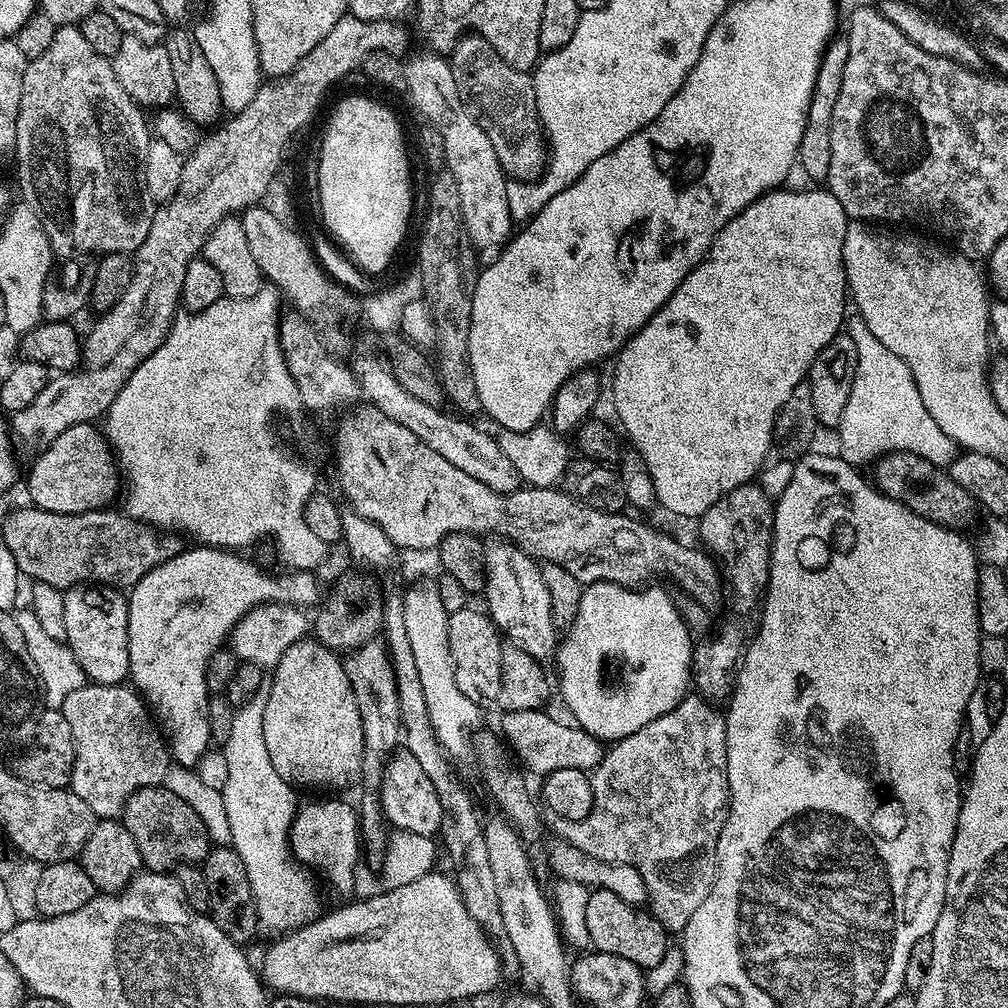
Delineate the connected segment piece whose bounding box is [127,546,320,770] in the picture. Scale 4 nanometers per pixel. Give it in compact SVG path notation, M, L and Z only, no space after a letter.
M207 546L185 547L174 558L162 562L154 570L146 573L138 583L127 593L128 597L128 649L130 650L130 662L128 663L128 675L135 691L142 697L145 705L150 709L155 723L158 725L169 749L170 756L177 765L184 768L195 769L199 760L209 751L213 743L210 734L210 718L208 717L208 697L210 689L208 686L208 667L213 664L214 657L225 647L226 641L231 637L236 624L252 608L257 608L263 604L294 604L297 606L309 606L316 604L320 600L320 584L315 580L313 573L308 570L284 570L281 576L275 576L272 572L267 572L264 568L259 568L252 560L247 560L244 554L228 548L210 548Z

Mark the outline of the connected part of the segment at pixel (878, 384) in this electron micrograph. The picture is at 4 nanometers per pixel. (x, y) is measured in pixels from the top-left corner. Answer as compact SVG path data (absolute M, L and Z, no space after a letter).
M859 314L853 315L851 320L852 317L846 324L846 335L854 338L858 366L838 429L840 444L845 452L843 455L849 461L857 462L875 461L888 452L913 452L935 464L947 465L957 455L958 445L931 417L919 394L910 366L906 366L901 356L888 350L870 332L870 326L866 326Z

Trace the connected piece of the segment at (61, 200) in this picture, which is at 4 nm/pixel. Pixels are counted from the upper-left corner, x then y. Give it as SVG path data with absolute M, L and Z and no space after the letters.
M66 24L57 27L54 34L54 42L46 46L46 51L38 54L28 62L26 70L22 74L22 102L18 106L18 126L16 127L16 180L20 183L20 192L23 203L38 214L38 222L42 222L42 230L46 230L46 238L50 238L50 246L57 257L60 256L88 256L91 252L98 254L125 253L134 254L142 242L146 242L146 233L150 230L150 222L154 218L158 207L156 201L150 198L150 190L146 190L146 150L150 139L150 124L139 104L122 90L122 82L112 69L111 59L98 54L86 42L85 35L79 26Z

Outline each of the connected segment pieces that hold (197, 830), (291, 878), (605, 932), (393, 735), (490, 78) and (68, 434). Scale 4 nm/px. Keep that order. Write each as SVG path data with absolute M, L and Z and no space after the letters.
M164 786L139 788L124 803L122 823L130 830L134 846L138 846L143 867L149 872L171 873L181 862L199 865L210 851L207 828L201 818Z
M256 696L234 711L230 738L222 745L226 754L226 786L222 791L231 845L238 858L242 858L246 874L250 874L257 925L263 931L265 928L275 934L287 934L316 919L321 908L316 901L316 888L307 876L309 873L294 859L290 847L292 819L298 811L297 793L278 776L270 762L263 737L264 701L263 697Z
M597 888L590 891L589 902L586 903L586 927L589 930L591 947L598 952L630 958L630 962L645 970L656 968L664 957L666 929L657 924L645 909L644 912L608 889Z
M380 638L367 640L360 648L357 648L343 657L346 676L353 687L354 697L357 698L358 714L361 715L362 730L364 731L365 745L392 744L402 736L402 721L399 710L399 696L396 689L395 670L391 658L385 647L385 641Z
M465 34L456 41L450 53L450 63L458 94L466 110L470 110L474 122L486 130L486 138L490 138L494 154L498 154L498 162L505 173L525 182L537 179L546 167L542 155L546 140L536 114L536 95L531 75L514 70L496 55L486 38L475 34Z
M95 423L70 426L35 457L28 472L28 496L35 507L58 514L104 510L122 488L114 449Z

